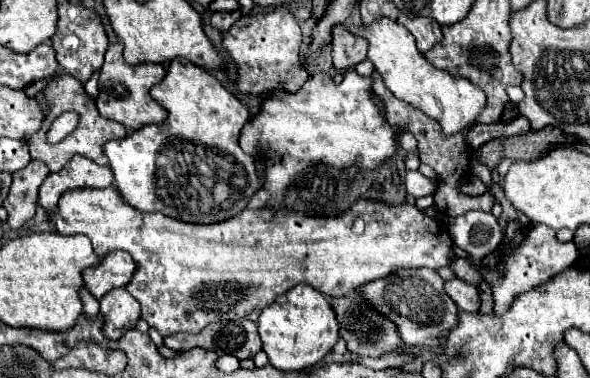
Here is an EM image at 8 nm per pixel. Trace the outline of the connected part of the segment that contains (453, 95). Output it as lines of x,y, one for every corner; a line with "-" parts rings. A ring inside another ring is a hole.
378,18
372,24
364,26
350,26
348,28
354,36
362,36
368,40
368,60
380,72
386,88
398,98
414,108
422,110
430,118
442,124
442,132
456,134
464,128
470,128
476,122
476,116
486,106
486,94
482,88
472,84
466,78
456,78
448,72
434,68
426,56
416,48
414,36
400,24
388,18

